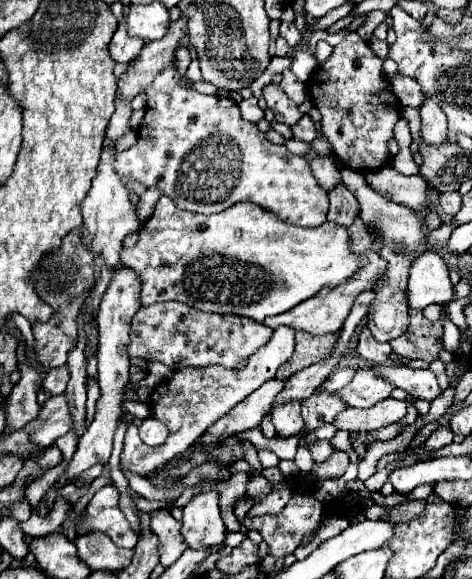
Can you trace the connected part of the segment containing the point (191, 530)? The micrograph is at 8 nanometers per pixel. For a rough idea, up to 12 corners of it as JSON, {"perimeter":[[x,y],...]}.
{"perimeter":[[219,493],[183,507],[183,537],[193,549],[225,539]]}

